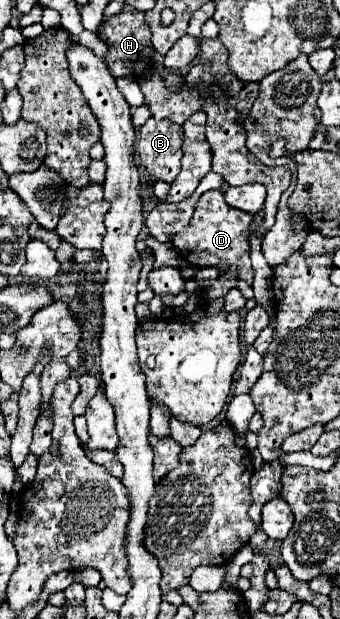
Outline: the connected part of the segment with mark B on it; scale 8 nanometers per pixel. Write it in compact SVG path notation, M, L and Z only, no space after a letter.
M153 117L145 121L139 129L139 157L149 173L149 183L145 185L143 201L153 199L153 185L157 181L173 183L181 171L181 143L183 129L171 121L155 121Z

